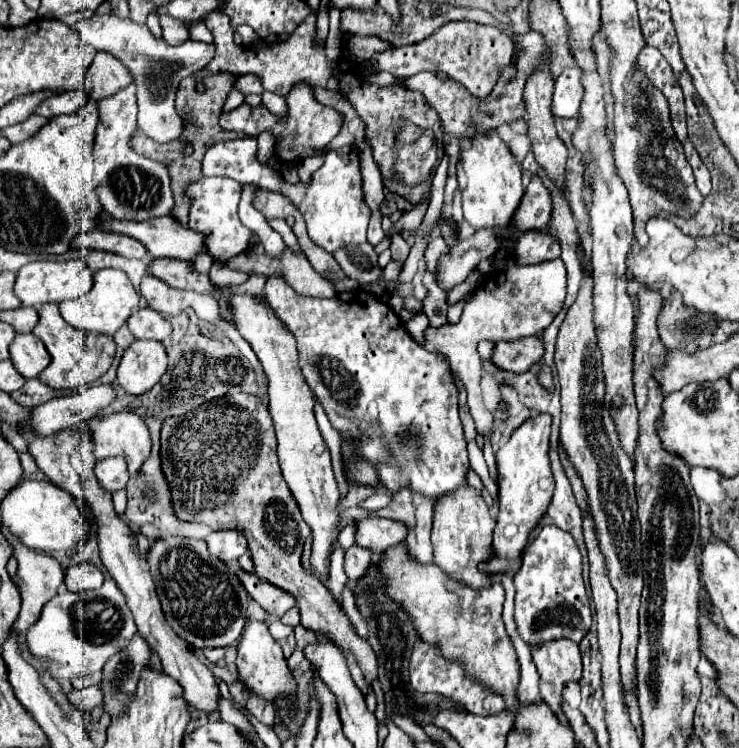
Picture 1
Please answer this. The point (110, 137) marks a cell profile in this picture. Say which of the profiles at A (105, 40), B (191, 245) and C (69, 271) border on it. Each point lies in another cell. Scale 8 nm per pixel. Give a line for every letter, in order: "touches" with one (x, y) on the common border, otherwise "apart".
A: touches (136, 104)
B: touches (141, 220)
C: apart

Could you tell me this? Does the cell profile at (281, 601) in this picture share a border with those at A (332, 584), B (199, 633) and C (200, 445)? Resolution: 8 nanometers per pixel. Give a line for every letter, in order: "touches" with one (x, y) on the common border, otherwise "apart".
A: apart
B: touches (241, 584)
C: touches (276, 587)

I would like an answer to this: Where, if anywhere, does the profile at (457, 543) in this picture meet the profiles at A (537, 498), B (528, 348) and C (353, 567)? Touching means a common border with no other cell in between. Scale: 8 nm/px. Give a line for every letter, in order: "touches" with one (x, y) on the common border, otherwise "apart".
A: touches (491, 540)
B: apart
C: apart

